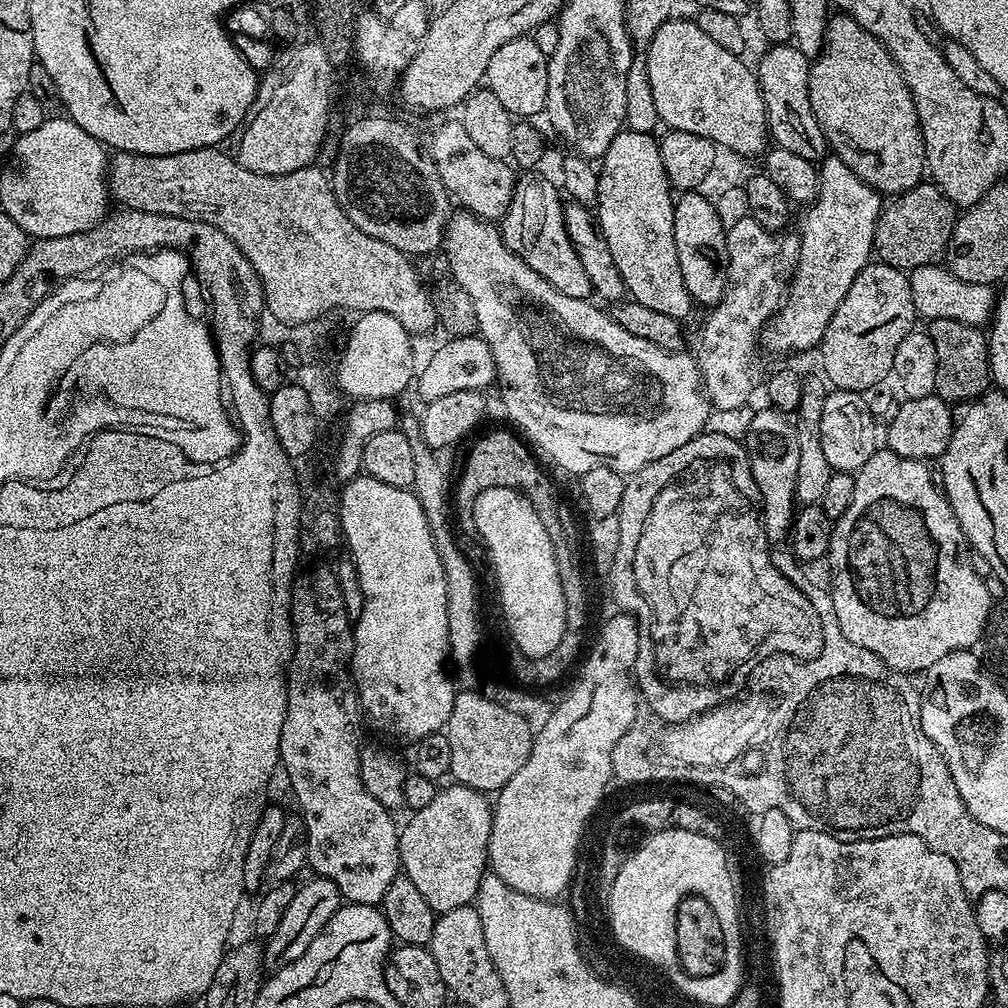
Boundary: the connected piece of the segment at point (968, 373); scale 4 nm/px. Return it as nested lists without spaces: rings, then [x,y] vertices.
[[[942,318],[931,321],[926,331],[933,339],[937,354],[935,395],[941,400],[947,400],[949,405],[957,406],[956,404],[971,402],[989,391],[992,367],[988,361],[988,337],[977,325]]]

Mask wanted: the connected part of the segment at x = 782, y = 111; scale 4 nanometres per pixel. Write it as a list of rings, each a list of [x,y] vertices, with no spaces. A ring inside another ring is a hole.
[[[791,43],[774,44],[767,50],[769,52],[761,58],[760,65],[755,65],[754,71],[760,81],[771,139],[779,147],[798,154],[798,158],[819,162],[829,155],[830,145],[818,126],[818,118],[814,118],[814,110],[810,110],[809,57],[802,55]]]

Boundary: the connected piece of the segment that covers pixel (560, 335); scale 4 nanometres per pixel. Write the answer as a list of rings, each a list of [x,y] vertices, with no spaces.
[[[456,210],[449,215],[448,224],[444,227],[443,252],[444,260],[448,263],[449,270],[452,271],[449,272],[451,279],[455,280],[458,286],[470,296],[470,301],[474,304],[478,335],[490,346],[490,354],[494,354],[495,383],[498,388],[500,384],[500,400],[504,403],[509,418],[517,424],[515,427],[522,433],[523,439],[537,453],[545,452],[562,471],[583,474],[594,470],[594,466],[606,466],[621,474],[631,474],[642,470],[642,466],[650,462],[658,462],[658,458],[666,458],[666,454],[678,450],[678,446],[686,446],[686,442],[690,442],[695,436],[705,431],[710,405],[700,378],[700,366],[695,355],[687,356],[687,351],[684,350],[667,352],[654,346],[654,342],[646,342],[646,338],[634,338],[634,334],[622,330],[622,326],[618,326],[618,322],[612,319],[607,311],[603,312],[602,309],[595,308],[591,304],[593,302],[591,299],[562,294],[562,290],[546,282],[542,274],[530,270],[530,266],[526,266],[526,262],[518,258],[518,254],[514,254],[510,246],[506,246],[500,229],[495,223],[485,222],[479,216],[473,216],[471,212]]]

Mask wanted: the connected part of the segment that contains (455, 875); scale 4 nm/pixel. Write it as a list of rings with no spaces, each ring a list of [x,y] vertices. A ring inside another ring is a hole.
[[[455,782],[449,785],[449,788],[441,787],[427,806],[415,809],[411,813],[412,817],[399,829],[400,866],[403,875],[408,876],[414,886],[418,886],[422,898],[426,898],[426,902],[430,902],[430,906],[438,914],[472,904],[489,867],[488,843],[492,829],[493,805],[483,792]]]

